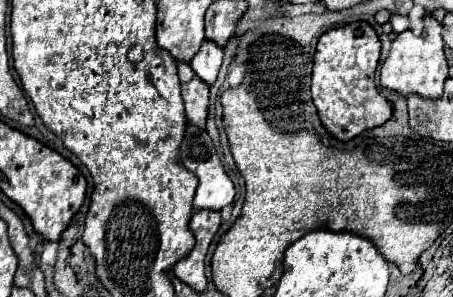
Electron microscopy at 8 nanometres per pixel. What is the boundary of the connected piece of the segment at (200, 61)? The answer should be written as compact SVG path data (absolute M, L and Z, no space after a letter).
M204 42L200 52L194 56L194 60L190 62L194 74L206 82L208 86L212 86L216 82L216 76L218 76L218 70L222 66L222 48L216 46L214 42Z

